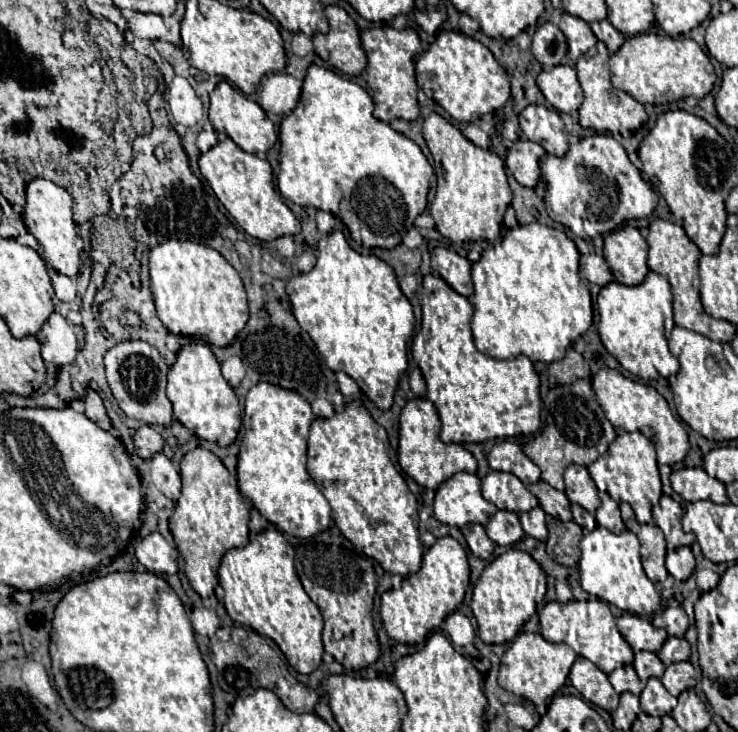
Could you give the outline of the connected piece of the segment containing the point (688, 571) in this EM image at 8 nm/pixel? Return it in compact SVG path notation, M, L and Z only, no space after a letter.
M680 547L676 551L670 551L666 555L666 569L674 579L686 581L694 571L694 555L690 547Z

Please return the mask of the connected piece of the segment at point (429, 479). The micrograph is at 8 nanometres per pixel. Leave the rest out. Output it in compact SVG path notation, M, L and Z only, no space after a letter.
M412 399L400 413L400 449L398 463L402 471L412 477L420 487L438 489L440 483L448 481L456 471L476 473L478 463L470 451L458 443L442 443L440 437L440 417L436 407L428 399Z

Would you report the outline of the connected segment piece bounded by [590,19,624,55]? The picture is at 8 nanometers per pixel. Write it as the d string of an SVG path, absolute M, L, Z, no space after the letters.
M608 19L598 21L598 23L590 23L590 27L592 27L594 35L608 47L610 55L614 55L618 51L618 47L624 43L624 35L620 31L616 31Z

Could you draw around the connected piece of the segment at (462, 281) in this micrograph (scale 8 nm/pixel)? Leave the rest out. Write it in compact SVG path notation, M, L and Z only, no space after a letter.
M436 247L432 251L432 269L460 295L472 297L474 285L470 279L472 263L466 257L460 257L454 251L448 251L444 247Z

